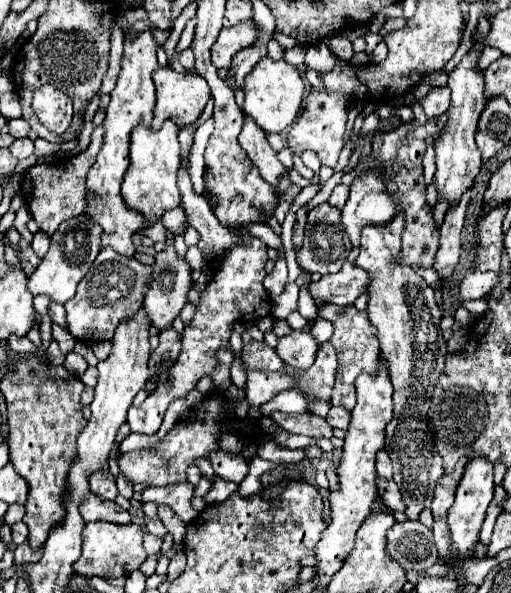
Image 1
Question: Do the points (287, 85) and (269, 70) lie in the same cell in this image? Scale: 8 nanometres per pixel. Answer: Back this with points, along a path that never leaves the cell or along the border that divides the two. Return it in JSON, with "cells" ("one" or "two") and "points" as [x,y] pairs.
{"cells":"one","points":[[280,75]]}

